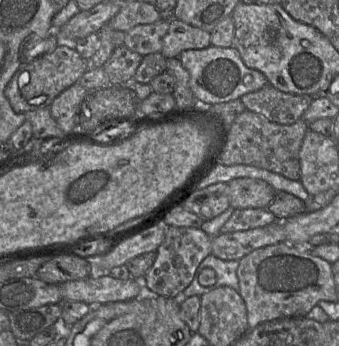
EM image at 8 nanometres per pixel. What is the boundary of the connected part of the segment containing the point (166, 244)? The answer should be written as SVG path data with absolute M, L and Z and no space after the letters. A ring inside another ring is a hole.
M165 227L165 239L157 248L157 257L146 272L142 282L148 295L180 298L184 289L192 282L200 263L211 253L212 237L201 228Z

